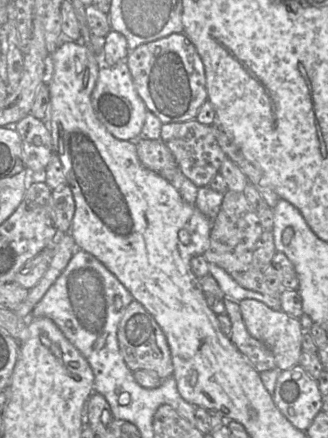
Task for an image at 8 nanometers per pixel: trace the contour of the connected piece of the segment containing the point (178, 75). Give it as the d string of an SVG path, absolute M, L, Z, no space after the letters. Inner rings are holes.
M174 33L138 46L129 52L126 63L131 73L134 87L145 103L147 110L154 113L163 124L186 122L195 119L200 107L208 99L203 62L195 46L184 33Z

